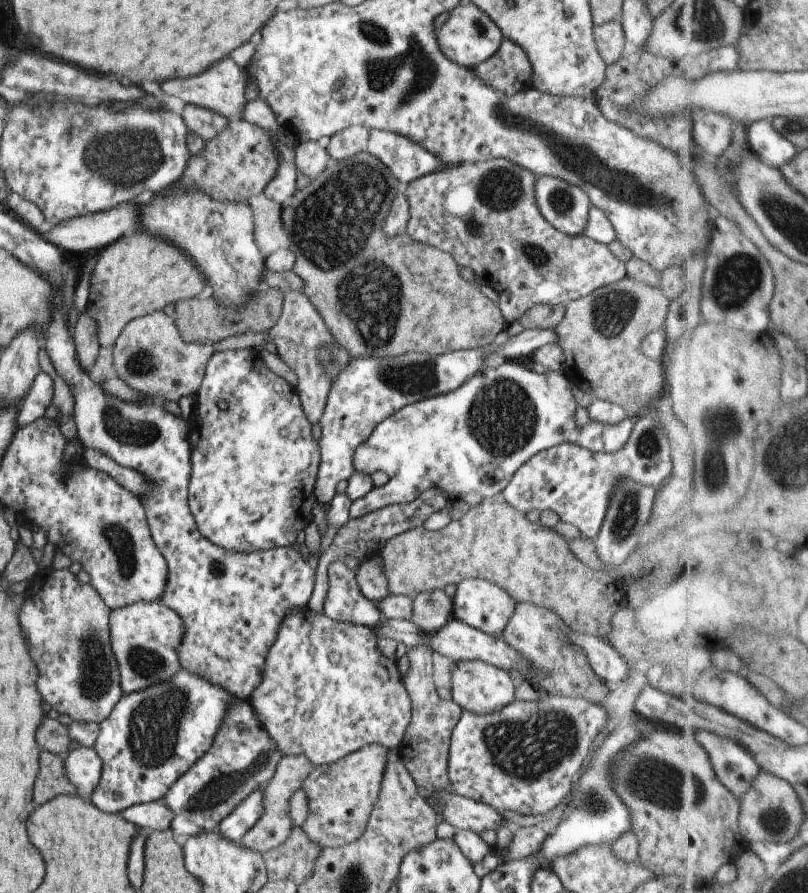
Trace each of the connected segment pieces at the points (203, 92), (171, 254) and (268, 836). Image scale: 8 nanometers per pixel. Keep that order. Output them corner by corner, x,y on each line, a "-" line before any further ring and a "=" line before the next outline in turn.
223,58
223,62
215,62
215,66
209,66
205,72
187,78
169,78
165,82
159,82
159,88
166,95
181,99
185,104
207,108
225,120
241,120
241,112
247,104
244,90
248,84
248,74
228,58
=
132,232
104,246
99,250
91,270
87,310
98,326
98,344
105,348
113,346
115,339
131,319
162,311
168,304
201,295
205,293
207,285
205,278
195,270
191,260
183,256
183,252
179,252
173,244
163,242
161,238
153,238
143,232
=
284,756
277,762
275,774
263,786
263,814
254,826
240,839
243,850
251,850
262,855
279,847
289,836
291,818
289,818
289,796
299,789
303,778
313,770
314,765
303,756

